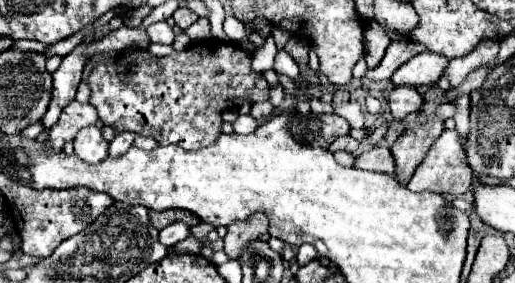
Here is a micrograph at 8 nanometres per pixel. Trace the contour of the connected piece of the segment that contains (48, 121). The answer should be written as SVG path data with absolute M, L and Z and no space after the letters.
M84 42L80 46L76 46L68 56L64 56L60 68L52 74L54 76L54 92L52 92L52 102L48 106L48 112L42 118L44 128L50 128L52 124L56 124L60 112L64 106L68 106L74 96L76 96L76 88L82 80L82 72L84 66L88 62L86 50L92 42Z

